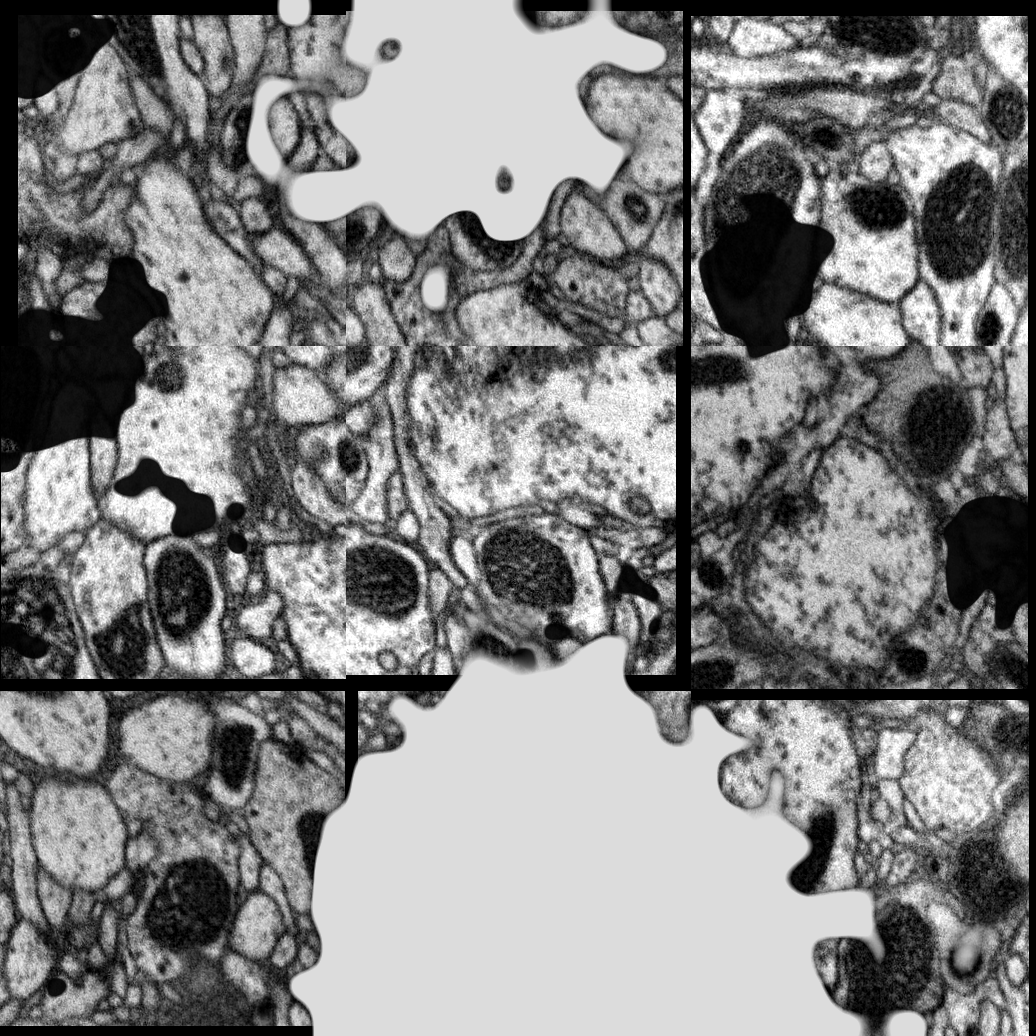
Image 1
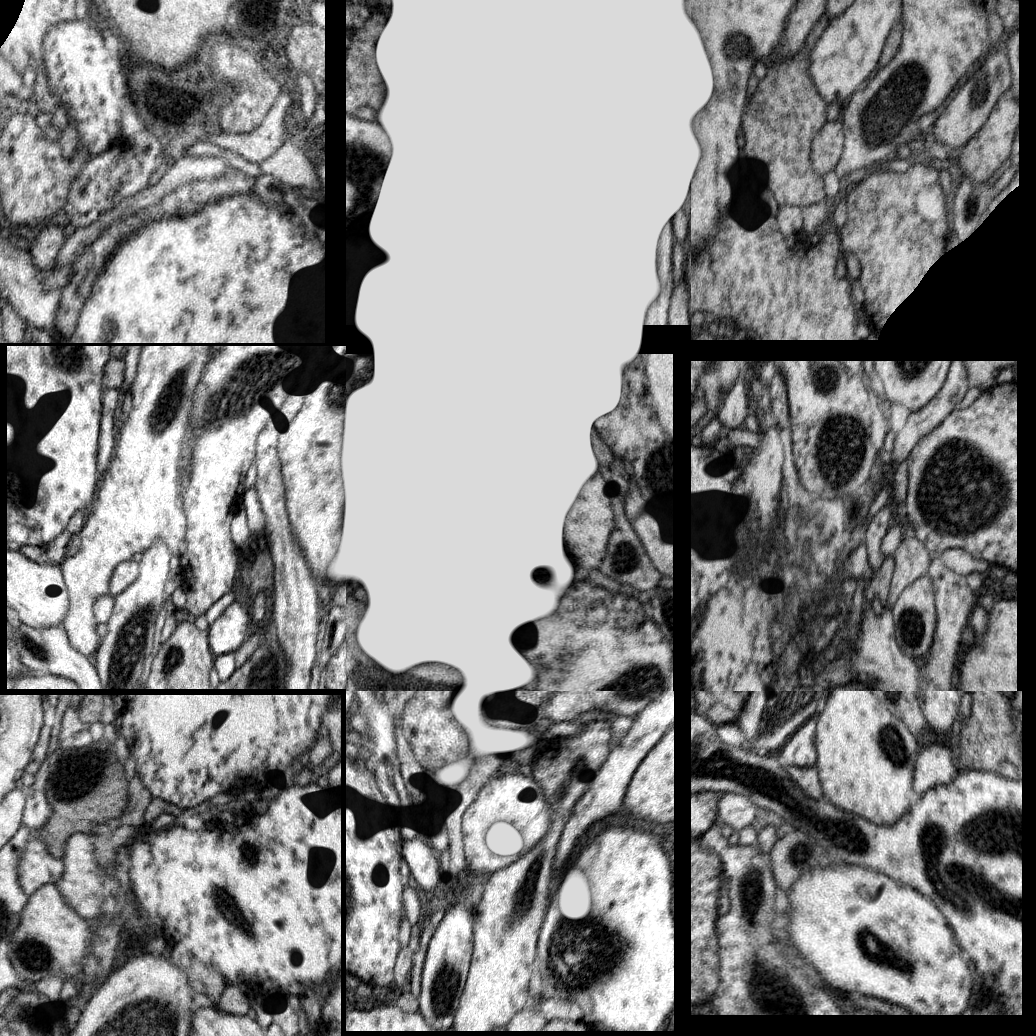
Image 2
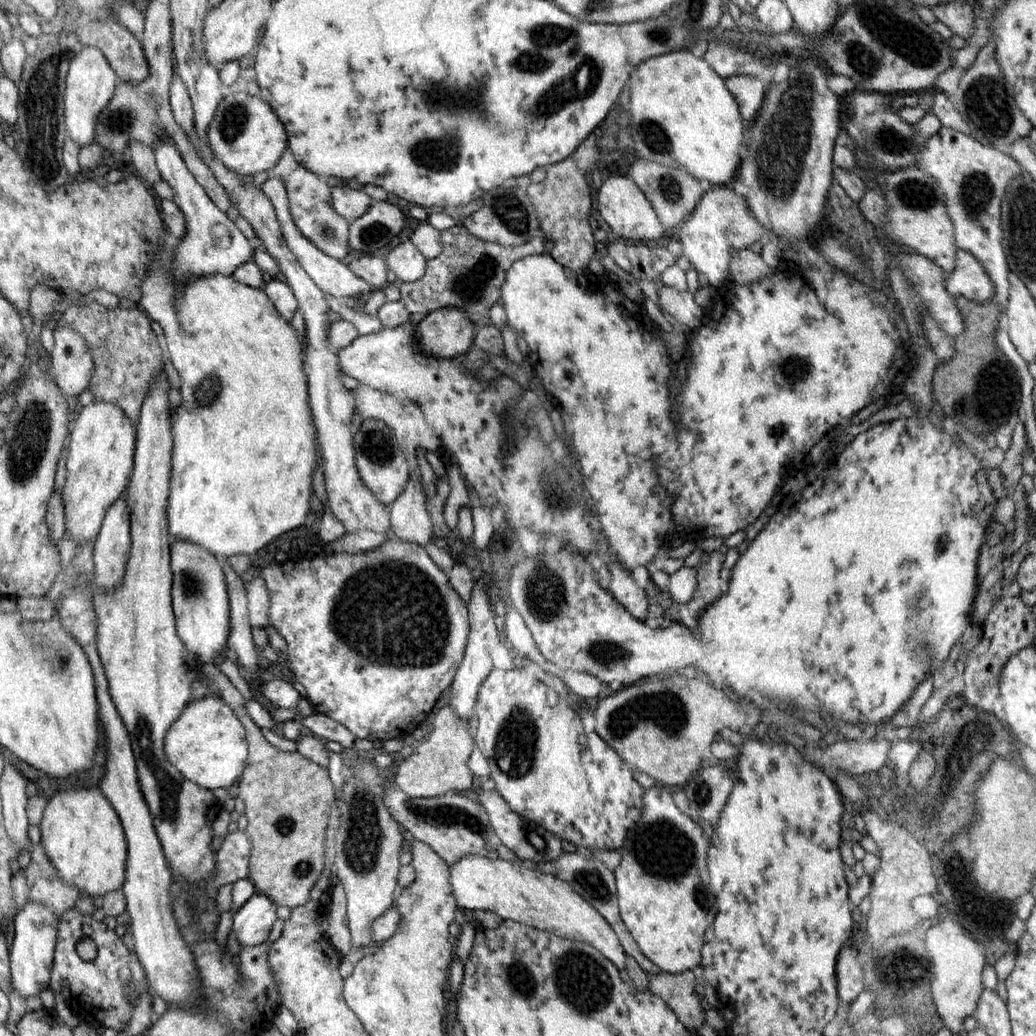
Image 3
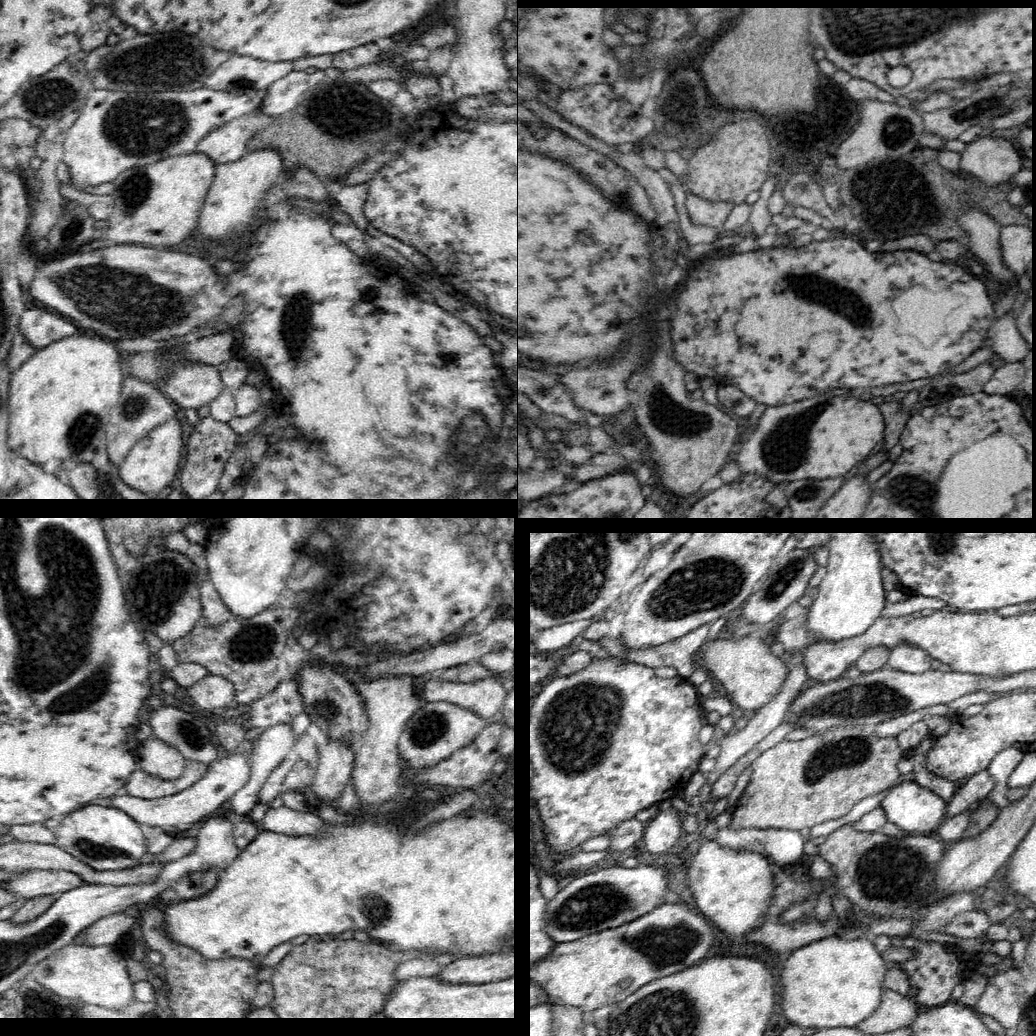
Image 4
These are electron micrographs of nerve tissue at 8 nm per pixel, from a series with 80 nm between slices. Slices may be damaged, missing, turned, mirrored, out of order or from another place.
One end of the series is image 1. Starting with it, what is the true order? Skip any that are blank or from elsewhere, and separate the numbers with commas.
1, 4, 2, 3

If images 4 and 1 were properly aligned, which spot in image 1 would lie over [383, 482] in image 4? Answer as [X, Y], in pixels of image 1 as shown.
[573, 426]

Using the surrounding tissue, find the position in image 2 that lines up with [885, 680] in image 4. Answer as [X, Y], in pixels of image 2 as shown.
[127, 606]

